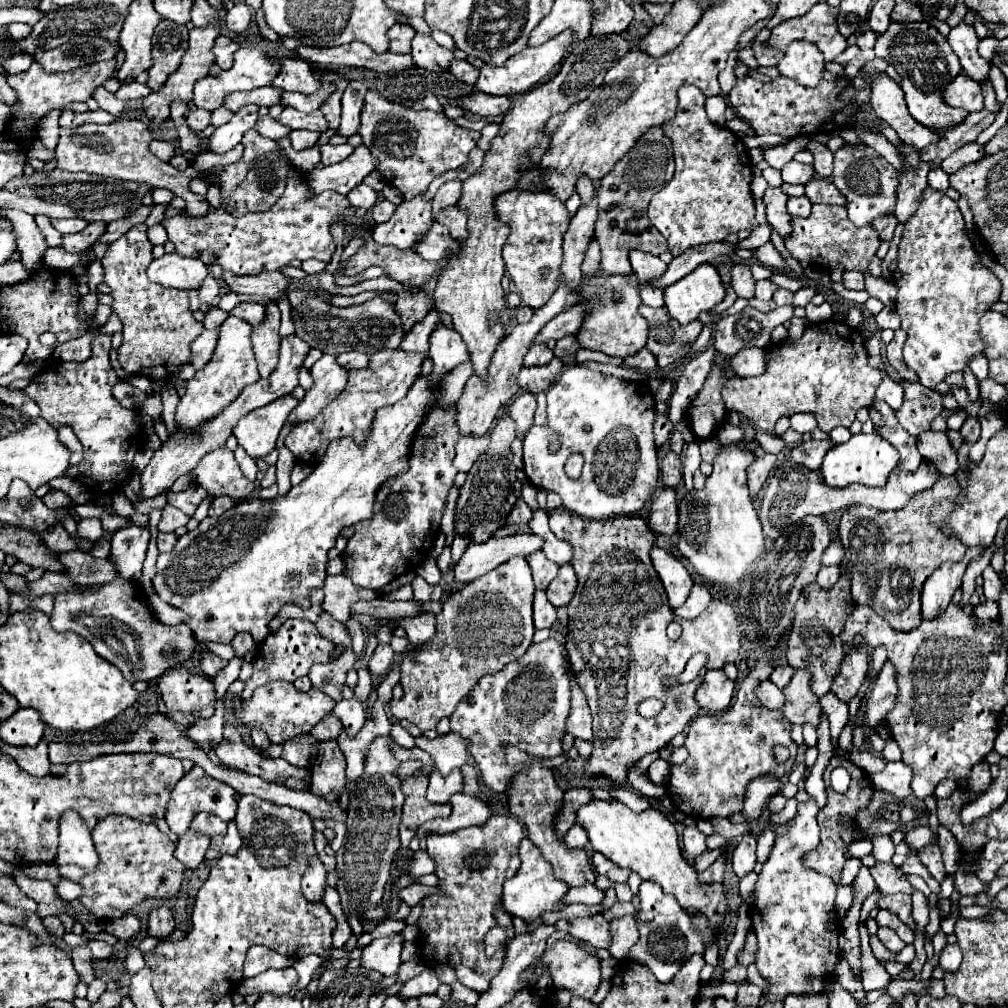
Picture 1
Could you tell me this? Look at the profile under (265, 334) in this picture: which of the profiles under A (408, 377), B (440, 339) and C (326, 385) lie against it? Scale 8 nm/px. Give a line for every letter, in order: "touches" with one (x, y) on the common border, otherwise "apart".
A: apart
B: apart
C: apart

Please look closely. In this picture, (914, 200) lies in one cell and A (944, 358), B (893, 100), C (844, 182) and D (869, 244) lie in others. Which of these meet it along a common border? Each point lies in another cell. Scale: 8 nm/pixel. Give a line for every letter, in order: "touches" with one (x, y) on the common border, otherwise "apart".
A: touches (918, 206)
B: touches (911, 146)
C: touches (897, 192)
D: apart

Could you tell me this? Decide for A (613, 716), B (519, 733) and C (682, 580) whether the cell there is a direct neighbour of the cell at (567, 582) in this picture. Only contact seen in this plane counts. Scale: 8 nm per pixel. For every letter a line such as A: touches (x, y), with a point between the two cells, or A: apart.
A: touches (576, 584)
B: apart
C: apart

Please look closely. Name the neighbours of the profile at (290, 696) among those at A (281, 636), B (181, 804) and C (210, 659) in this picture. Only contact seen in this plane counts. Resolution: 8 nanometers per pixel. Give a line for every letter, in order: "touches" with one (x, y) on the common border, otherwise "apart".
A: touches (267, 683)
B: apart
C: apart

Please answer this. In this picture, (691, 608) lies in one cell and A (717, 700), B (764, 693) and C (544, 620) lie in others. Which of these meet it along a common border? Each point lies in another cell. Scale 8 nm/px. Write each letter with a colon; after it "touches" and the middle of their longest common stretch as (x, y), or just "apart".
A: apart
B: apart
C: apart

